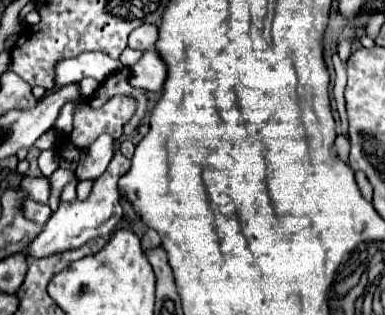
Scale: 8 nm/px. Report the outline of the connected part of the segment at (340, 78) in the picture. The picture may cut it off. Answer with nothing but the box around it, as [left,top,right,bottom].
[332,51,348,137]

